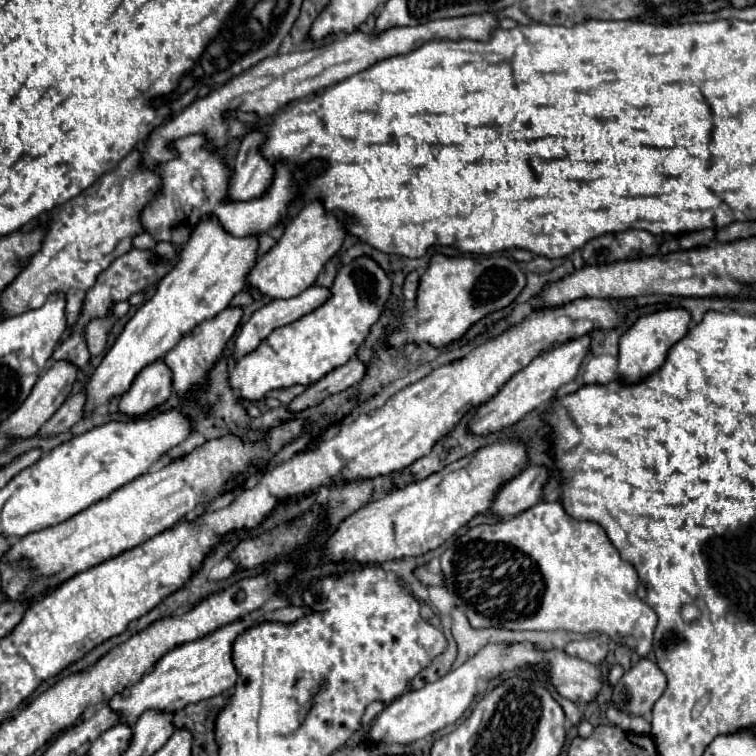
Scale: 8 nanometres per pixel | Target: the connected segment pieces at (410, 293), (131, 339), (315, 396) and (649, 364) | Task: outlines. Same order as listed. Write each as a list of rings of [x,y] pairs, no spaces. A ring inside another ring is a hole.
[[[413,271],[407,275],[405,279],[405,285],[403,285],[403,293],[405,293],[405,299],[415,299],[417,297],[417,289],[419,289],[419,273]]]
[[[209,215],[205,221],[201,221],[181,249],[179,263],[159,281],[155,295],[145,301],[127,321],[115,345],[95,369],[89,385],[85,387],[85,409],[93,411],[99,405],[107,405],[111,397],[123,395],[145,365],[163,359],[165,353],[173,349],[195,325],[229,307],[231,299],[243,287],[247,287],[247,275],[251,273],[251,267],[255,267],[257,249],[259,237],[255,233],[247,237],[235,237],[223,229],[215,215]]]
[[[353,357],[343,367],[337,367],[335,371],[327,373],[323,379],[319,379],[311,387],[307,387],[299,397],[295,397],[289,403],[289,409],[293,413],[299,413],[305,407],[317,405],[317,403],[321,403],[329,395],[337,395],[337,393],[345,391],[347,387],[359,385],[361,379],[365,377],[365,373],[367,373],[367,365],[359,357]]]
[[[661,309],[649,315],[639,317],[631,329],[627,329],[621,339],[619,339],[619,377],[625,383],[635,383],[641,381],[643,377],[651,375],[657,371],[671,345],[675,345],[689,329],[691,323],[691,313],[687,309]]]

